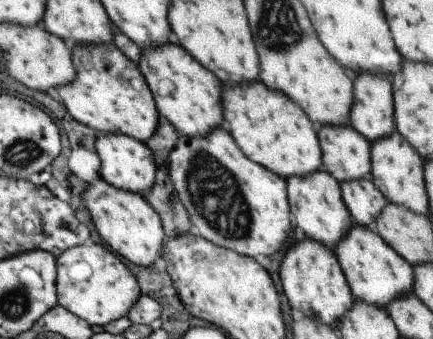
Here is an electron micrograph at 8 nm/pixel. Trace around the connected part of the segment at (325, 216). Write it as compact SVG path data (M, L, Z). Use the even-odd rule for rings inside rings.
M323 169L306 177L290 177L286 181L291 219L296 228L302 229L306 238L334 251L354 225L344 204L340 183Z

